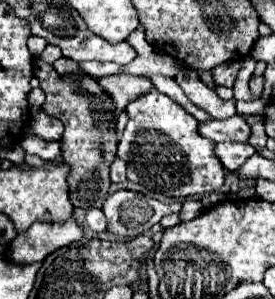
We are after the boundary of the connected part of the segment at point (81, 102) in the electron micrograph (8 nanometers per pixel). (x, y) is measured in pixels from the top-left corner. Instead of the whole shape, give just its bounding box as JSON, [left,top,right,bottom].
[34,66,116,208]

